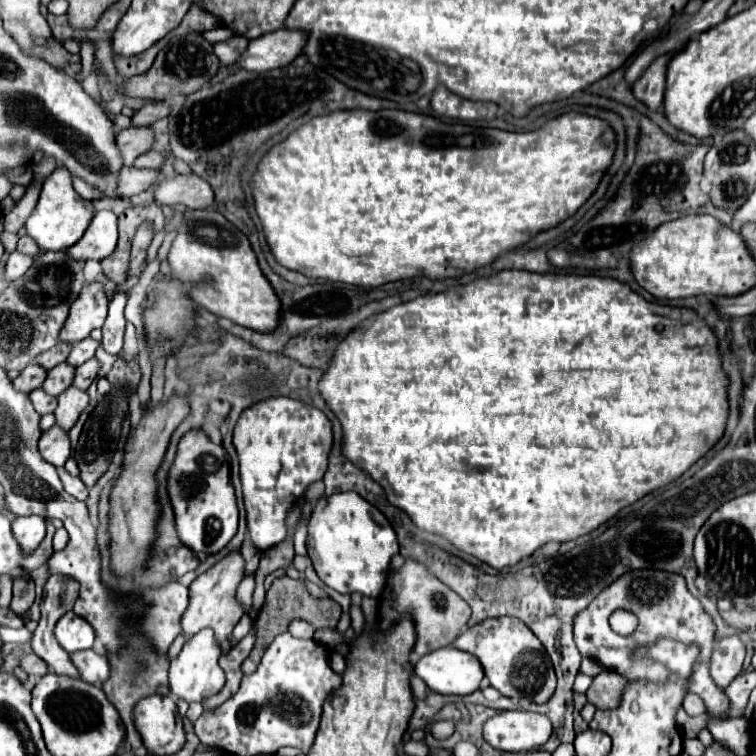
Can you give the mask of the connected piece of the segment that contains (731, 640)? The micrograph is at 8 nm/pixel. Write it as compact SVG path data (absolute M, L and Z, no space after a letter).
M735 634L719 640L713 648L709 666L713 682L719 688L727 688L733 682L733 678L741 674L743 658L745 658L745 642L741 640L741 636Z

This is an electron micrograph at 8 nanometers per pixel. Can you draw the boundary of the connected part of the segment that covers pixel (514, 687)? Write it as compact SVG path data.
M501 616L501 618L483 620L463 630L459 638L453 642L453 646L477 656L491 686L497 688L503 696L509 698L527 696L535 704L543 704L555 692L555 670L551 658L543 648L543 644L539 642L539 638L519 618Z

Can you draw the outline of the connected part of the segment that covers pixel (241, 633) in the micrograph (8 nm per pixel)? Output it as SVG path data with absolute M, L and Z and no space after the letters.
M243 616L239 622L237 622L237 626L233 628L233 638L239 642L241 638L245 638L247 634L249 634L249 630L251 630L251 616Z

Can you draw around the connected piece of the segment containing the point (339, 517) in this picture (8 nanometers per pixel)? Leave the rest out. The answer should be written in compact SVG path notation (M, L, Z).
M339 492L315 504L309 518L307 552L319 578L327 586L341 594L359 592L375 598L385 586L387 568L391 556L399 552L399 544L389 520L375 506L357 492Z

